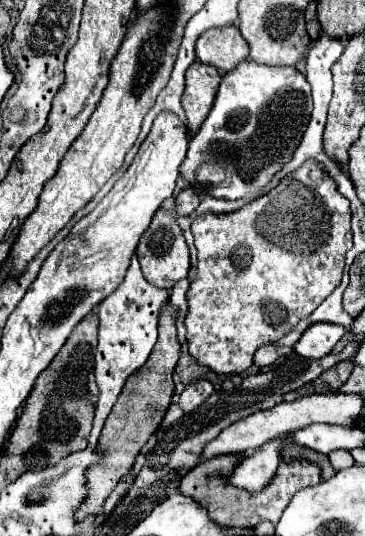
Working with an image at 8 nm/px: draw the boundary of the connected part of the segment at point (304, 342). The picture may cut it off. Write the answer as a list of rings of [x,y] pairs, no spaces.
[[[321,322],[305,330],[301,342],[295,346],[295,352],[299,352],[303,358],[323,358],[333,350],[345,332],[342,326]]]

